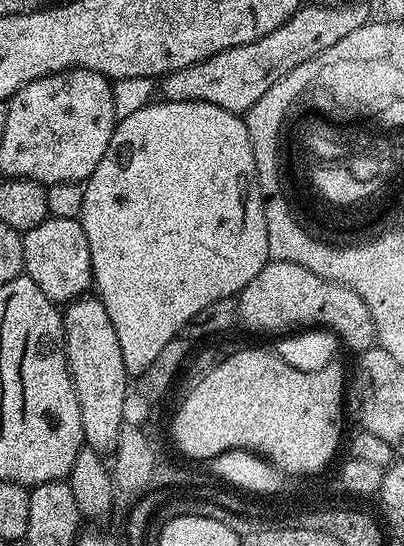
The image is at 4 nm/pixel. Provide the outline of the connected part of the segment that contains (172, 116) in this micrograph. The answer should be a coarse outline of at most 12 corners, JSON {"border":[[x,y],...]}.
{"border":[[156,100],[83,183],[129,375],[270,260],[241,115]]}

